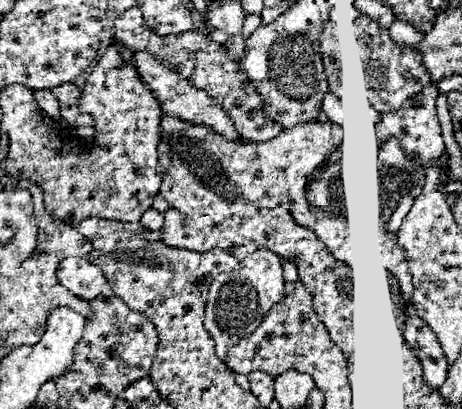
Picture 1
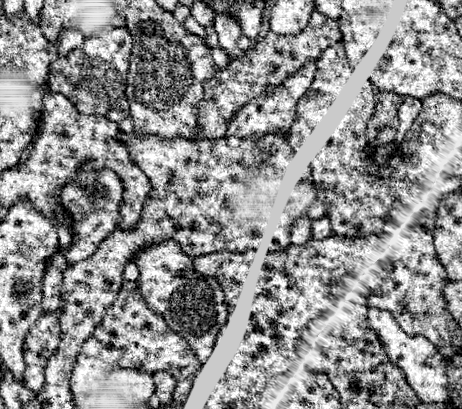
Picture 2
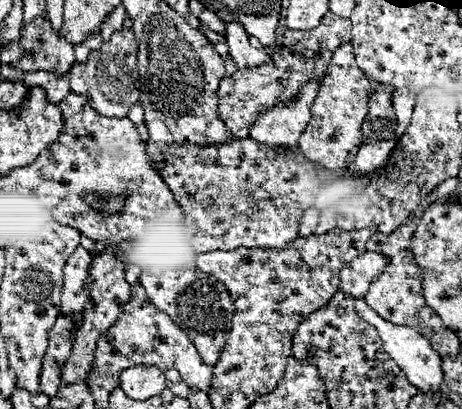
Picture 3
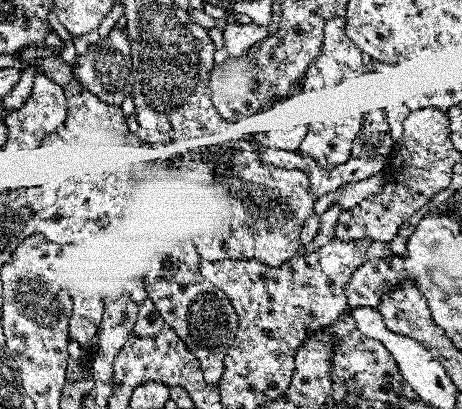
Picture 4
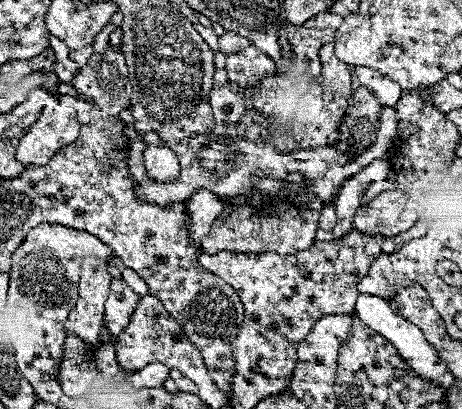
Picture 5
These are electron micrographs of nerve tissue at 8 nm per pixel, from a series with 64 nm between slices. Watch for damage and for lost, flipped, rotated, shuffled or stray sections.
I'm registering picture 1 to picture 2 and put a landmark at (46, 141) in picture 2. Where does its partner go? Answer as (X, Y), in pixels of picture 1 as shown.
(433, 137)

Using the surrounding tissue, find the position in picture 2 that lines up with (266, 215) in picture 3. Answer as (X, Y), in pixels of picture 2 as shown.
(256, 218)

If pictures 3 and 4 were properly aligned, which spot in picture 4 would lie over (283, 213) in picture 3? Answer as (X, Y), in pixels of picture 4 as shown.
(278, 223)

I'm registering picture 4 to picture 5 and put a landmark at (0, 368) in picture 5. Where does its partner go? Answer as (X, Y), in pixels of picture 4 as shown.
(4, 390)

